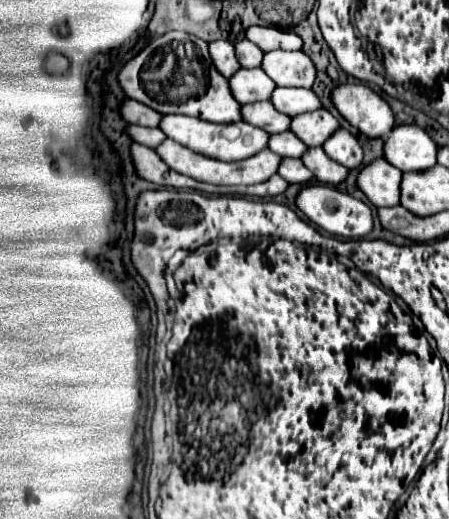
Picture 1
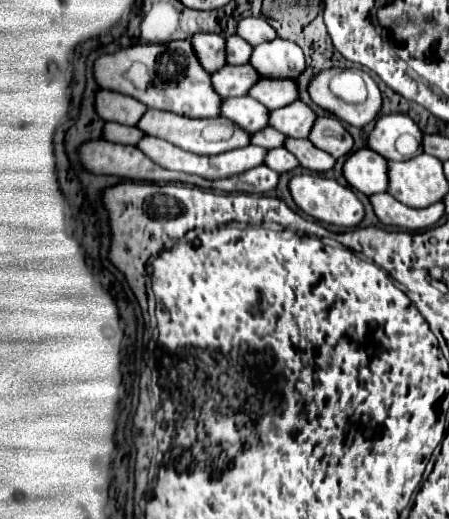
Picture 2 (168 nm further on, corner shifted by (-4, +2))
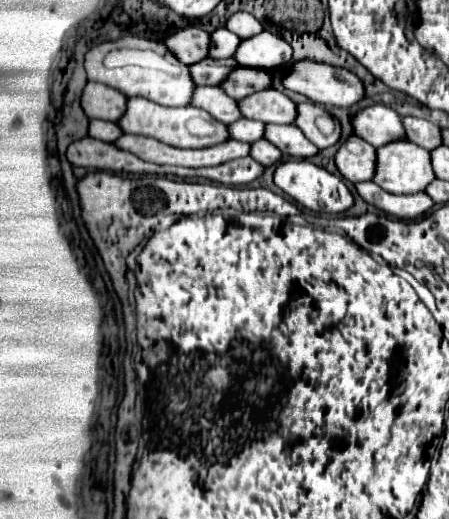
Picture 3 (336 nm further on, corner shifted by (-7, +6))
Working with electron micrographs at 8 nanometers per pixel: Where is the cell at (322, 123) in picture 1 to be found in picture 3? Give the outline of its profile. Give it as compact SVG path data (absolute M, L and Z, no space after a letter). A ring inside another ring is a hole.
M262 89L238 101L242 117L256 119L262 123L294 123L296 105L276 89Z

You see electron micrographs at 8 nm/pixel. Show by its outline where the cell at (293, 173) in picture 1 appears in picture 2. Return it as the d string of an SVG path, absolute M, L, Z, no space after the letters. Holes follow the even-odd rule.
M281 147L281 149L269 151L269 157L265 157L265 165L269 165L277 173L287 173L287 171L299 167L299 161L297 161L297 157L293 157L291 151Z

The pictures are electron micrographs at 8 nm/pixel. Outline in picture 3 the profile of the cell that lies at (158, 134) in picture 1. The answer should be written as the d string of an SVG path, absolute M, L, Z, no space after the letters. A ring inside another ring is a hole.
M90 119L88 137L96 137L96 139L100 139L100 141L114 143L120 135L122 135L122 131L120 131L120 127L118 127L116 123L100 121L100 119Z

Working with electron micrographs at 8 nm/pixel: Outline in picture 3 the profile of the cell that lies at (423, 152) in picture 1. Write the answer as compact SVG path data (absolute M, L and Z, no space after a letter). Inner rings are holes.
M370 105L360 109L350 117L352 129L358 137L368 141L372 147L386 145L394 139L404 139L404 127L400 125L400 117L386 105Z

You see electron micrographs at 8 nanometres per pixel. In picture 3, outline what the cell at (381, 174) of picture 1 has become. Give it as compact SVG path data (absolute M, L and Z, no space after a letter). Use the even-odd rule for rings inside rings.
M350 135L348 141L336 151L334 163L344 179L352 179L350 183L370 181L376 167L376 149L364 139Z

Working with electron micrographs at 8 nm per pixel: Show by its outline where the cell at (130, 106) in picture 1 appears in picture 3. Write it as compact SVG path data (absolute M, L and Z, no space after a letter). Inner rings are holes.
M86 83L80 105L90 119L116 121L126 109L126 95L102 83Z

